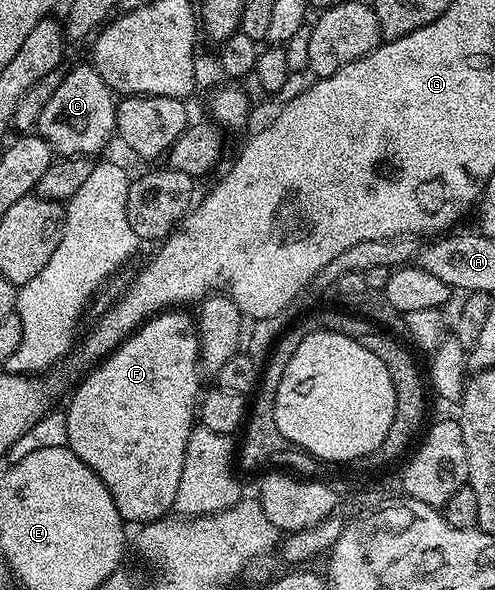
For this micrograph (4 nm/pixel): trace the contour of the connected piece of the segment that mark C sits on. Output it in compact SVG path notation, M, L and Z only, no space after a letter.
M91 64L76 65L41 111L39 136L51 147L53 154L61 158L95 158L95 153L103 154L107 150L109 141L116 133L117 104L112 90Z

